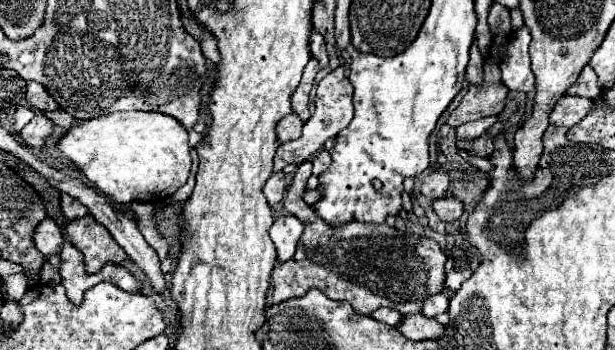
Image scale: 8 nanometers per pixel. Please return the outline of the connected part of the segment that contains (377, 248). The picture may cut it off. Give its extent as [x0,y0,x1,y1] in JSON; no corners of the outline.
[272,161,446,315]

